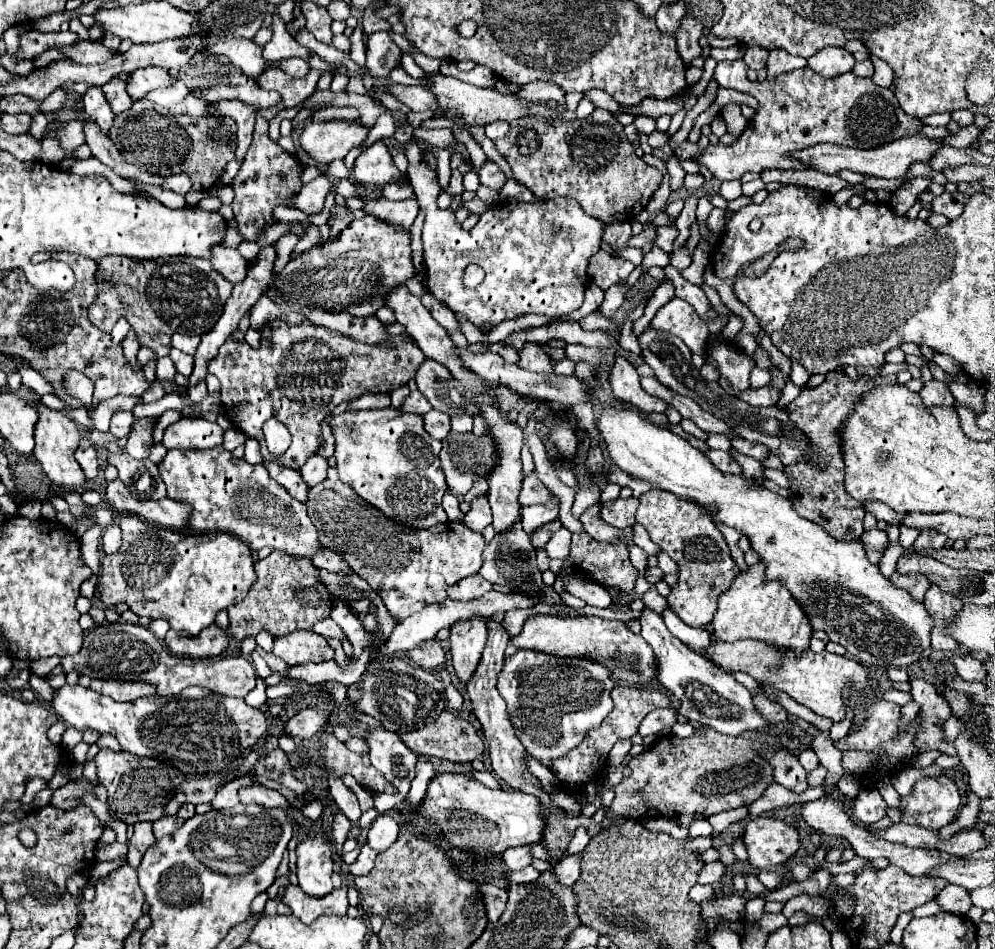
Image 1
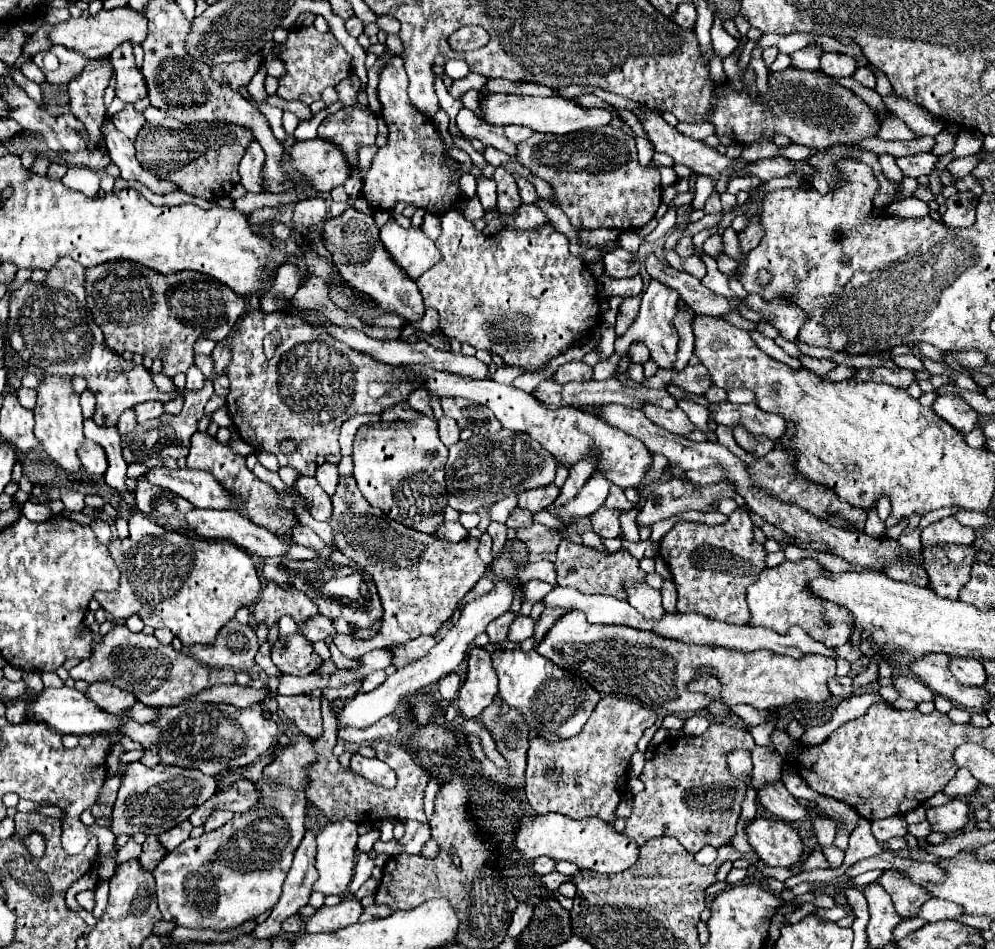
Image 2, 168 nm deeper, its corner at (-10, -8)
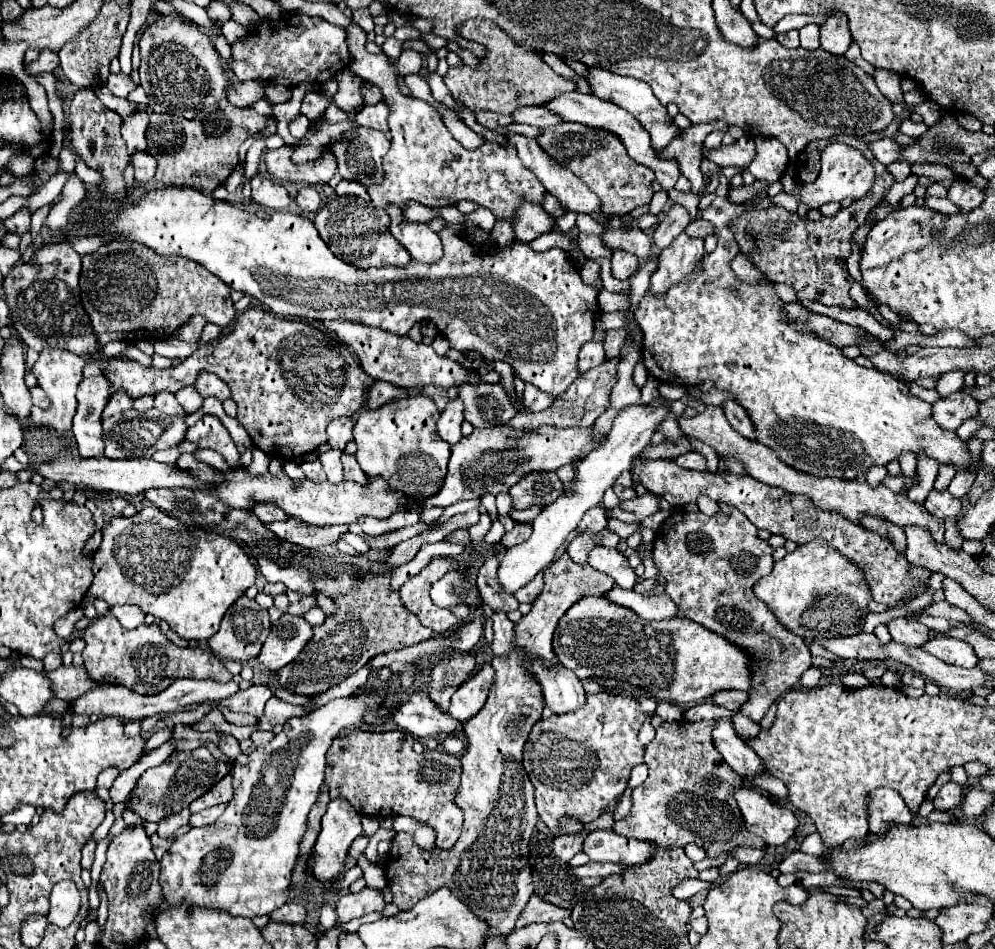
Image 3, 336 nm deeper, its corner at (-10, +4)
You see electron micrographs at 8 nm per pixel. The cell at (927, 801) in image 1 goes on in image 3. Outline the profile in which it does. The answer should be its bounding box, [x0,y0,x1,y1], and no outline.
[934,781,962,811]

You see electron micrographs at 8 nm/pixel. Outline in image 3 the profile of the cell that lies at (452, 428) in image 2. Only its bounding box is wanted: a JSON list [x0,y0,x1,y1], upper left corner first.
[438,399,464,445]

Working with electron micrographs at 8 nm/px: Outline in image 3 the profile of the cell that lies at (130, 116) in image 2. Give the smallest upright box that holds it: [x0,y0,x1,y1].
[122,111,148,153]

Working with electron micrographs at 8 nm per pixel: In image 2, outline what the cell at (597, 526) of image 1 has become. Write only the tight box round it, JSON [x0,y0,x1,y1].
[533,510,564,529]

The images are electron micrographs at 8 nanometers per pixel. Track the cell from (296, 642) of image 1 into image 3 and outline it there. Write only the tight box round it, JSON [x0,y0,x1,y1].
[258,613,312,671]

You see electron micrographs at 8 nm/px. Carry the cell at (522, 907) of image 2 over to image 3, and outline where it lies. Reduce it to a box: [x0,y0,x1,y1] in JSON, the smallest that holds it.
[516,895,570,927]

